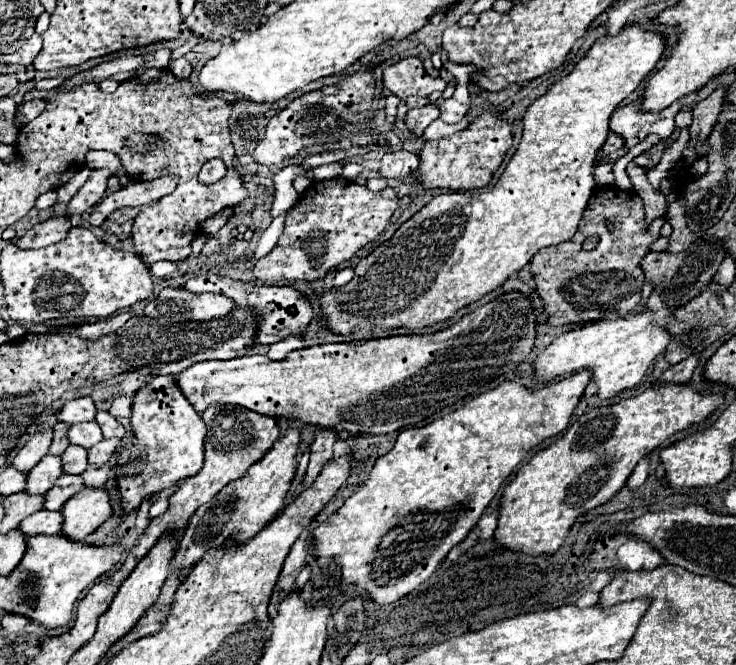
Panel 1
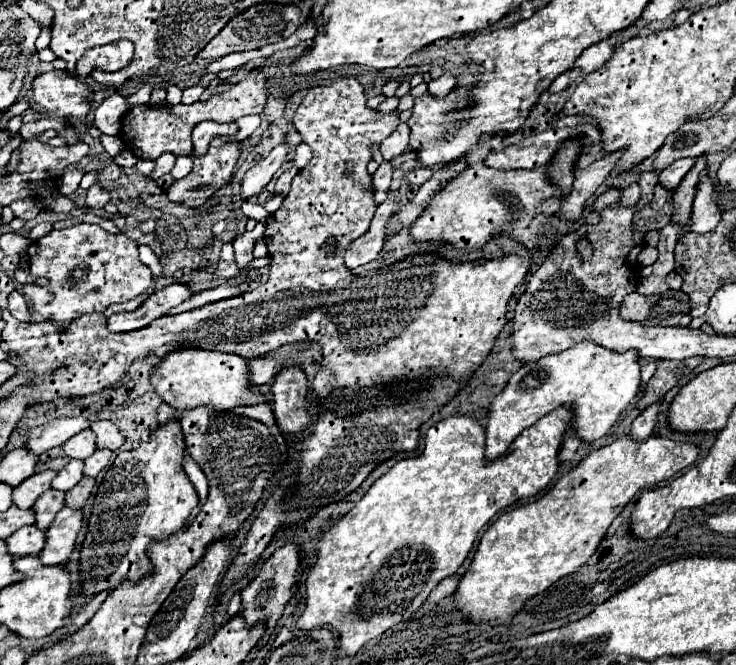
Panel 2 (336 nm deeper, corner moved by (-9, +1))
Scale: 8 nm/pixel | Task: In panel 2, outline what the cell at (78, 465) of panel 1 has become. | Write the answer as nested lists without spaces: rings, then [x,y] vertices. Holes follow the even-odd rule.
[[[72,459],[72,461],[54,477],[52,487],[54,487],[54,489],[60,489],[60,491],[64,491],[64,493],[70,491],[70,489],[84,477],[82,469],[84,469],[84,461]]]

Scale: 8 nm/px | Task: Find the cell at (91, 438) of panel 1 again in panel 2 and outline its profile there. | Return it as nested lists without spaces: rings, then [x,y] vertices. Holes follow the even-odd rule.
[[[86,429],[64,443],[64,453],[72,459],[88,459],[96,451],[96,433]]]

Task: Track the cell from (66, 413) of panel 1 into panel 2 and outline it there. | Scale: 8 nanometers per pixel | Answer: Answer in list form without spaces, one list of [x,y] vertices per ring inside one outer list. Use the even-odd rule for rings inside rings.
[[[58,417],[40,427],[34,427],[26,447],[36,455],[42,455],[52,447],[62,447],[72,435],[84,429],[90,429],[90,421],[86,417]]]

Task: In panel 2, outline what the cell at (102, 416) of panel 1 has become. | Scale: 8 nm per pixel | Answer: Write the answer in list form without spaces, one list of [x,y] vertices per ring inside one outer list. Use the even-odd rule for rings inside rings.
[[[94,421],[90,427],[96,433],[96,447],[98,449],[120,449],[124,443],[124,437],[120,435],[118,427],[112,421]]]

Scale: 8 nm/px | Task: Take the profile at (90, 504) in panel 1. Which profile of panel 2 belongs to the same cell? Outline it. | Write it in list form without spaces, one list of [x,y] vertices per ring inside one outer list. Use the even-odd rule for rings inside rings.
[[[64,507],[50,529],[46,531],[46,545],[44,551],[40,553],[40,561],[44,565],[60,565],[68,561],[68,557],[74,551],[76,537],[84,525],[84,517],[80,509],[70,509]]]

